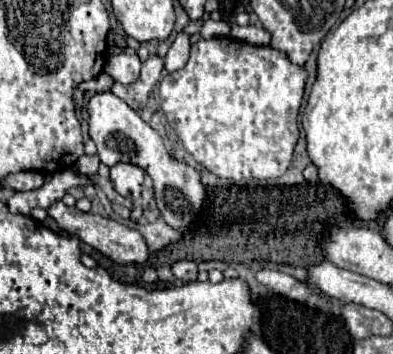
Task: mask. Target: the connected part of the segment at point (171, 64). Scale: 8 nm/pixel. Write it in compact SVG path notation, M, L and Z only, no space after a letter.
M178 33L176 41L172 43L166 59L164 59L164 69L168 73L174 73L176 69L182 69L184 63L188 61L190 53L190 35L188 33Z

